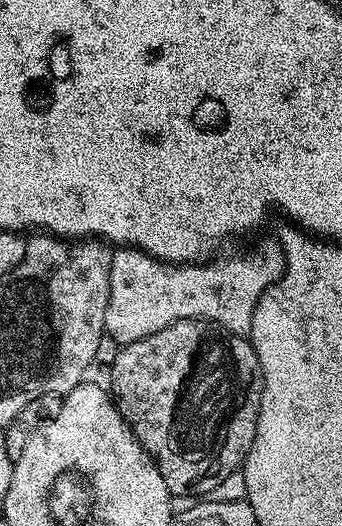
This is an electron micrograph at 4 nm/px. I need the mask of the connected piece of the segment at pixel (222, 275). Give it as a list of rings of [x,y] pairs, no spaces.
[[[272,241],[262,242],[245,257],[228,257],[221,265],[174,265],[171,261],[159,261],[143,249],[117,248],[110,267],[105,334],[113,337],[117,346],[123,347],[146,335],[154,335],[154,331],[162,331],[162,327],[170,323],[191,317],[212,321],[229,333],[251,334],[258,299],[283,275],[286,268],[283,248]]]

